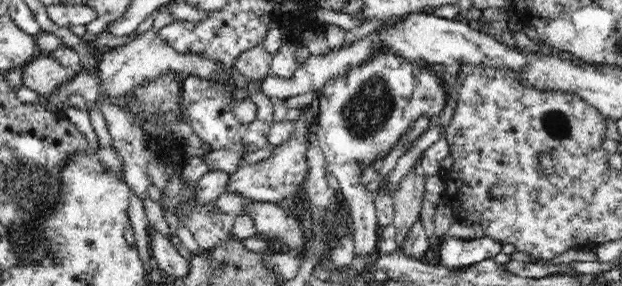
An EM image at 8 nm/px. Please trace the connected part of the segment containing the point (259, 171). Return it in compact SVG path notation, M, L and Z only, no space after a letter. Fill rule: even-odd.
M315 97L315 99L311 99L310 104L303 105L300 108L300 120L291 123L292 136L281 146L273 147L273 153L266 160L256 164L241 165L241 167L237 168L237 171L231 172L227 180L228 186L226 191L249 197L249 199L255 201L273 202L274 204L289 196L291 192L294 192L294 189L303 182L308 172L308 129L317 123L319 102L319 97Z

